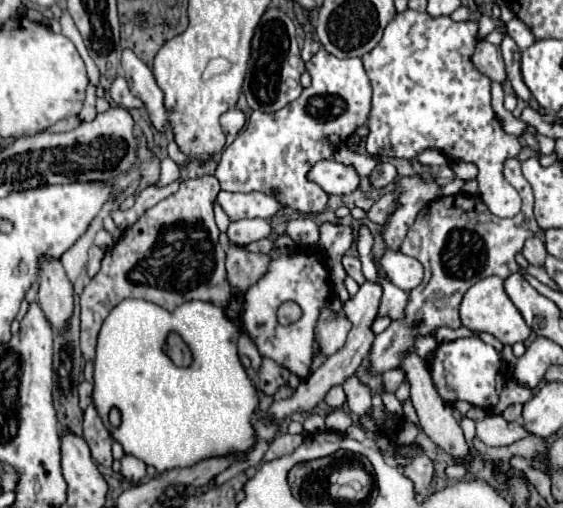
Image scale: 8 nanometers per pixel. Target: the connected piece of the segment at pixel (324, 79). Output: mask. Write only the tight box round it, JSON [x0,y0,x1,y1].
[215,49,371,215]

